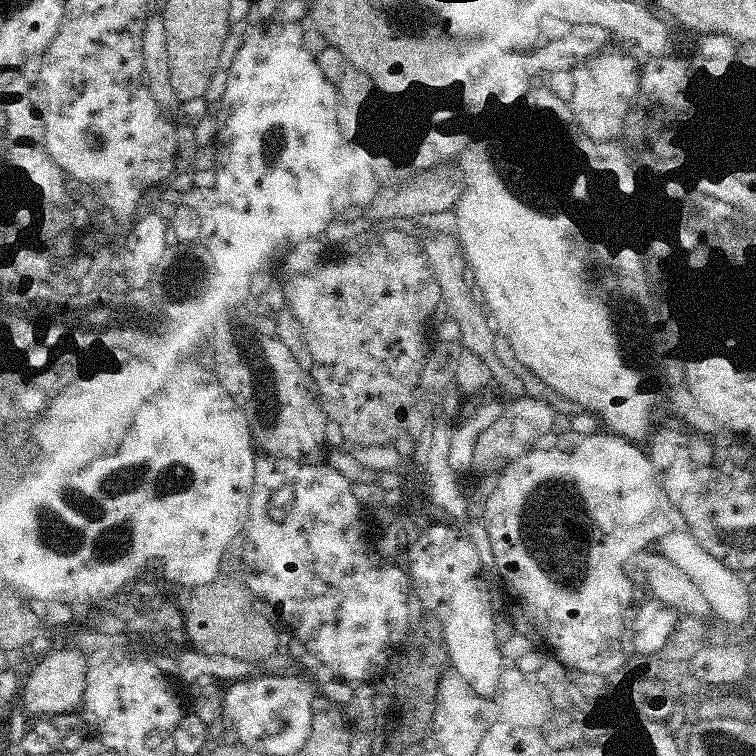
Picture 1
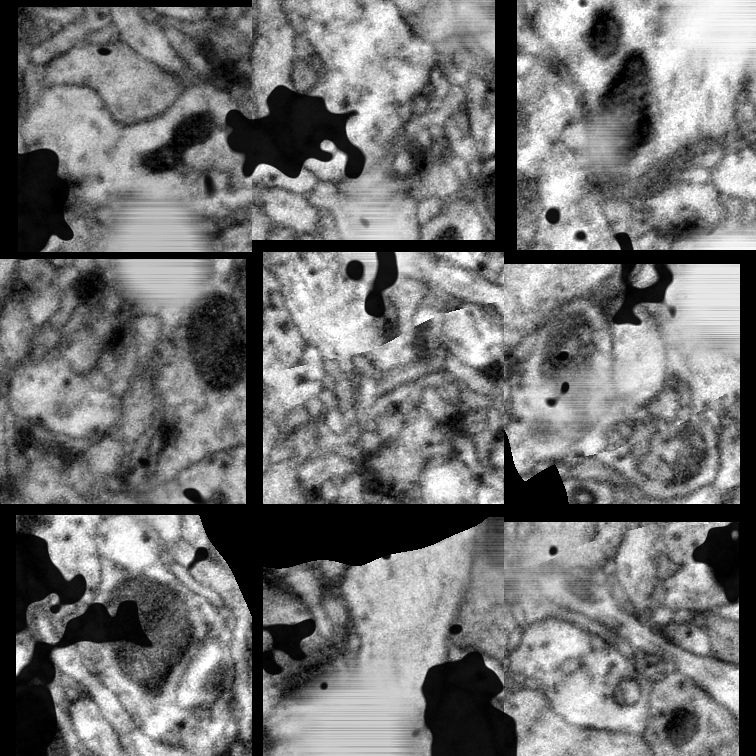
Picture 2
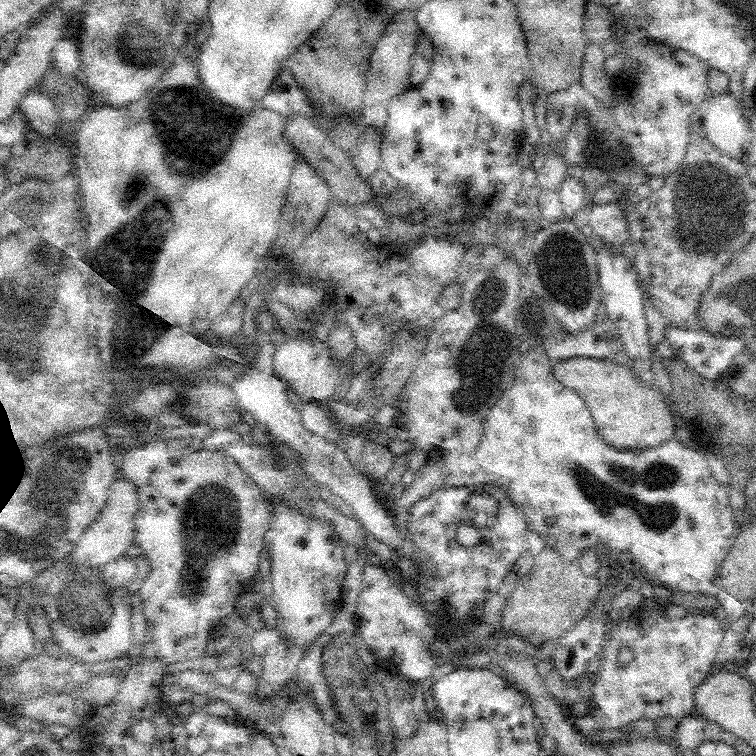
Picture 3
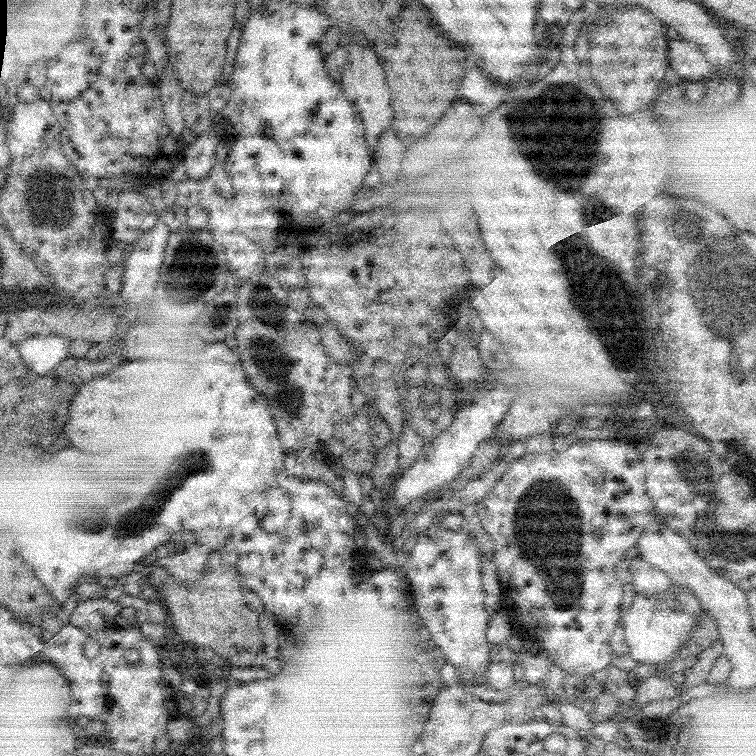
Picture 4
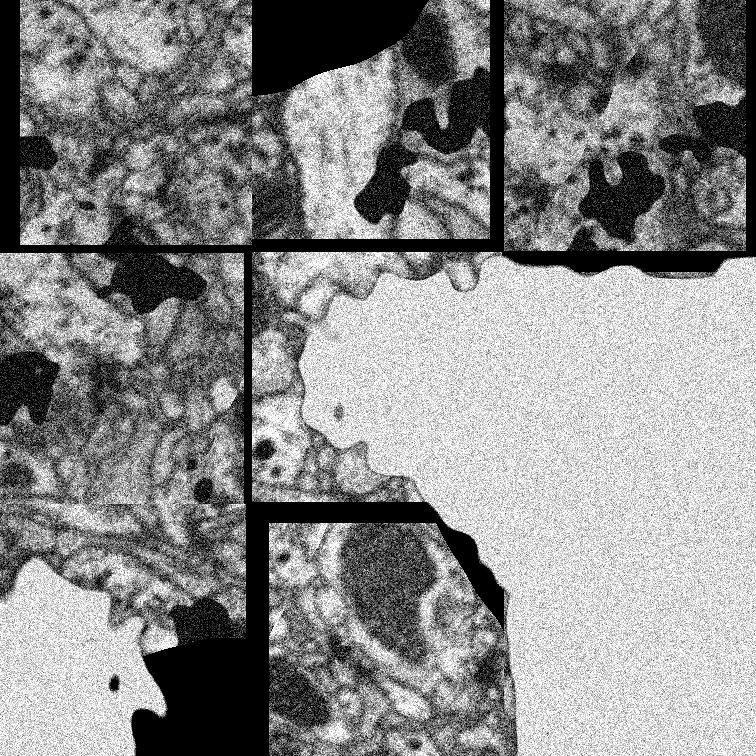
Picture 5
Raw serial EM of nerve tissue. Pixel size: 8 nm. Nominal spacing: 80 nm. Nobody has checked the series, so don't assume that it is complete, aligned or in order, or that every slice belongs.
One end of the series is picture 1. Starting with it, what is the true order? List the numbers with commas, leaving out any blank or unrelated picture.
1, 4, 3, 2, 5

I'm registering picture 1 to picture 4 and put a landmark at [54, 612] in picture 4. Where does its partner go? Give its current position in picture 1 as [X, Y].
[28, 632]

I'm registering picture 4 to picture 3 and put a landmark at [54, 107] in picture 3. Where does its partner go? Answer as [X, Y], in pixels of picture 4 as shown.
[698, 106]

